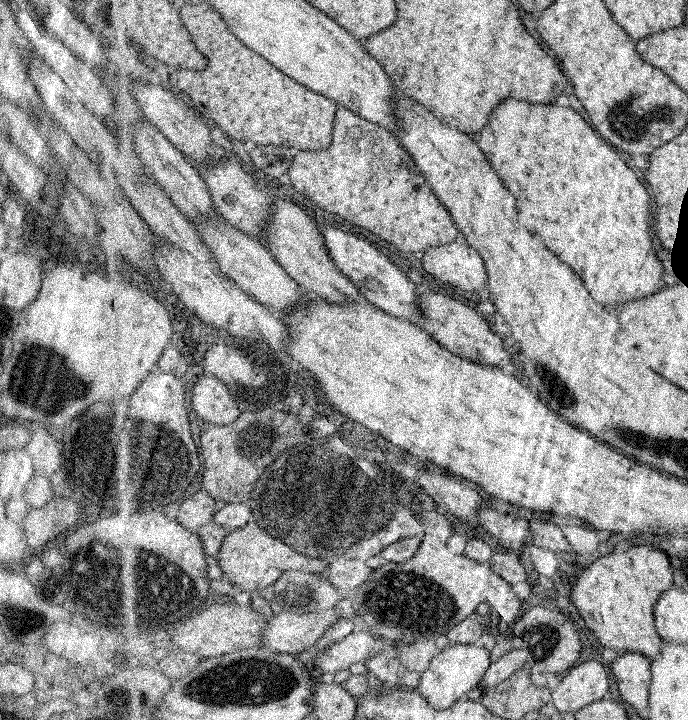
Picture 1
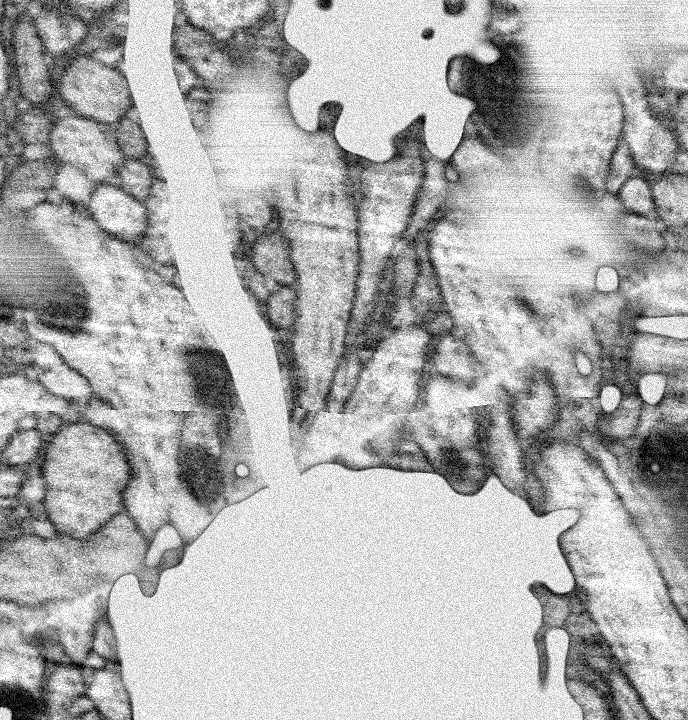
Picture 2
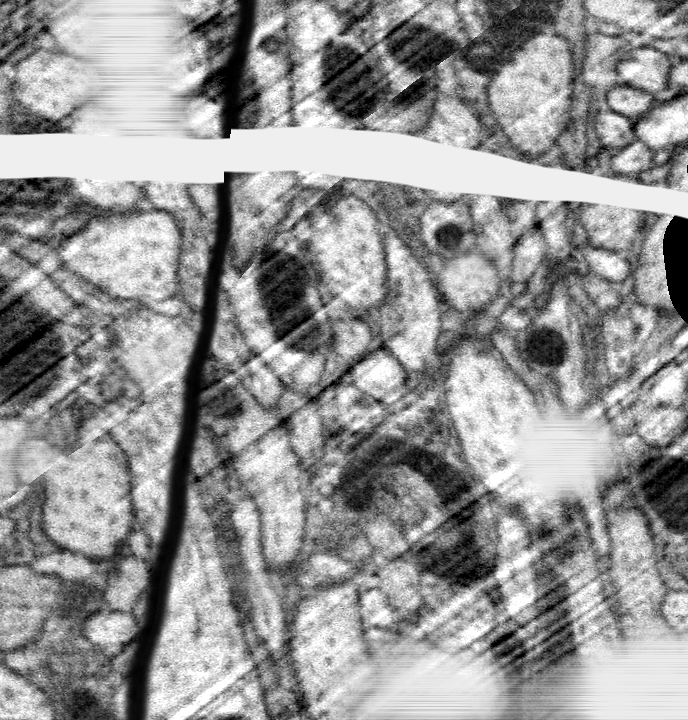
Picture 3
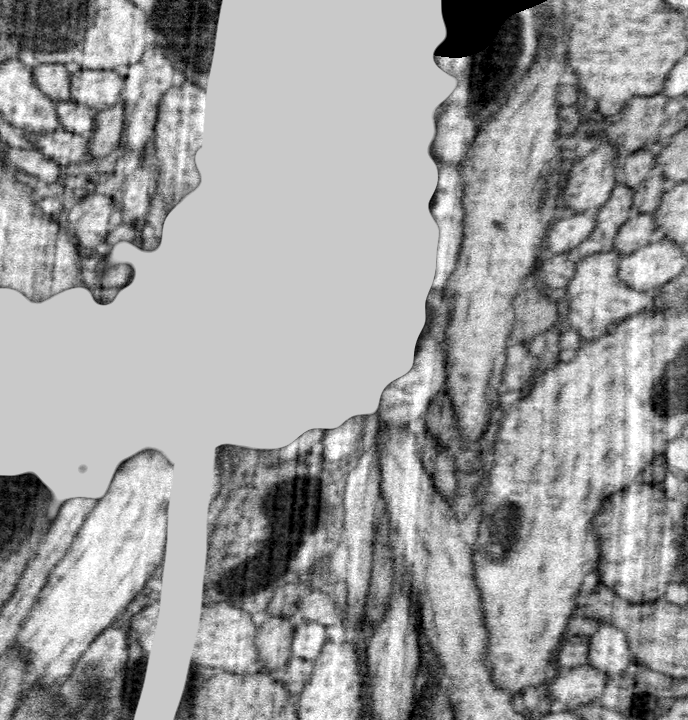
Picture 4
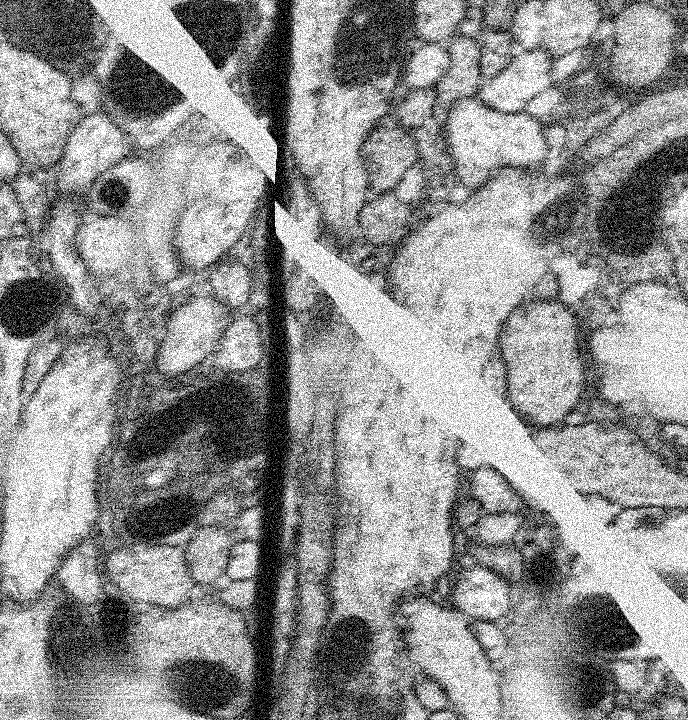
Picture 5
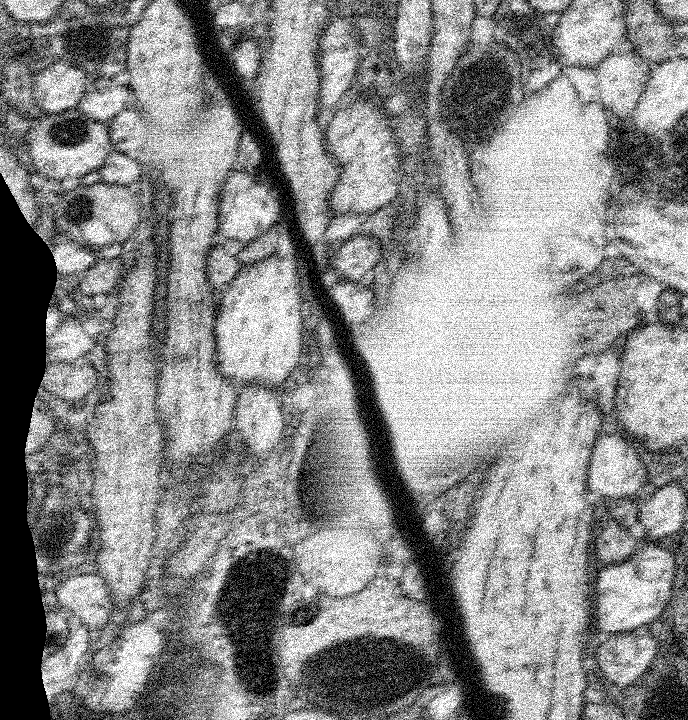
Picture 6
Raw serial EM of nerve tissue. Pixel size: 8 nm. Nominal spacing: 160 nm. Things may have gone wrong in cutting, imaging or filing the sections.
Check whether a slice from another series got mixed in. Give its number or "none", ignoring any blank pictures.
1

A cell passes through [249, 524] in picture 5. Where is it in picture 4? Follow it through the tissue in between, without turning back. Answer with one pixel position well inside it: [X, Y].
[314, 607]

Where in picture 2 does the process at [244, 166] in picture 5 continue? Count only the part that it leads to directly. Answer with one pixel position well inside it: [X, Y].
[478, 286]

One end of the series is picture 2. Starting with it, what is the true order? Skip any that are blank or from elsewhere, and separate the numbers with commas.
2, 4, 5, 3, 6

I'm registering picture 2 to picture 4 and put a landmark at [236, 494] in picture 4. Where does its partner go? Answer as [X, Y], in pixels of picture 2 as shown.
[486, 462]

